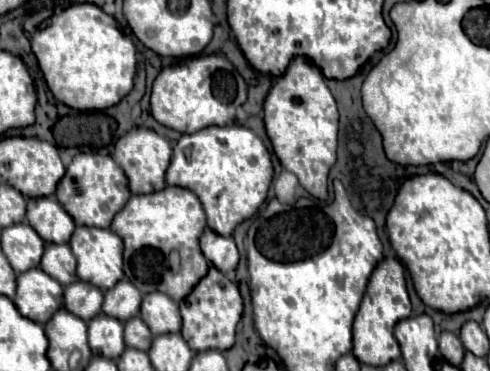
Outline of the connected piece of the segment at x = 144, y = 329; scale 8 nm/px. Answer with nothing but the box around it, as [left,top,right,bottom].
[124,316,152,350]

